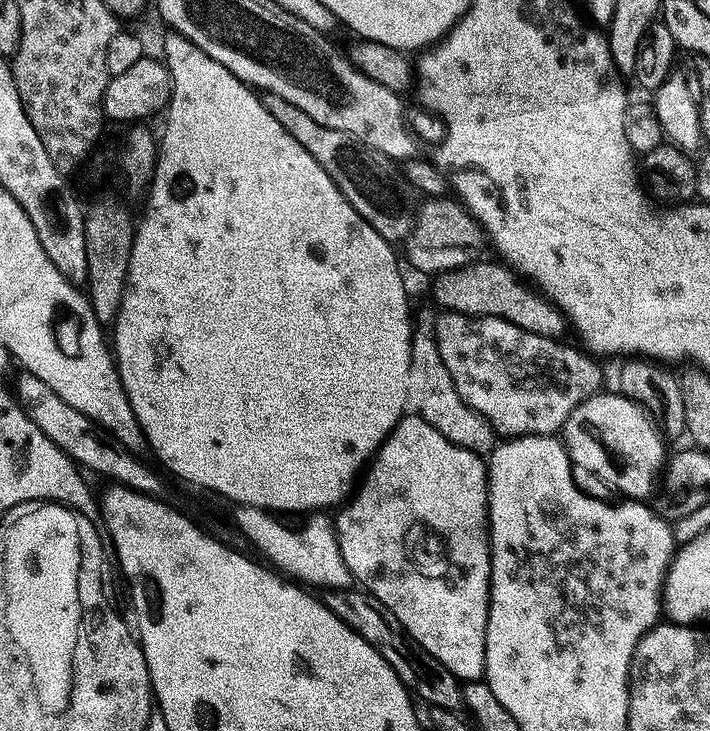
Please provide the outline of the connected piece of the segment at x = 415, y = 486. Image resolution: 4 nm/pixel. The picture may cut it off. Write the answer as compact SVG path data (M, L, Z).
M405 415L400 425L390 434L388 441L382 445L378 455L367 465L362 483L339 512L340 517L337 515L334 520L336 537L340 543L342 558L346 558L346 566L350 566L353 581L389 608L391 614L394 614L405 628L408 639L421 653L432 655L462 682L483 681L486 666L486 630L492 605L492 538L488 522L488 466L485 457L462 446L454 446L450 438L442 438L442 434L438 434L438 430L434 430L434 426L430 426L430 422L426 422L421 416Z

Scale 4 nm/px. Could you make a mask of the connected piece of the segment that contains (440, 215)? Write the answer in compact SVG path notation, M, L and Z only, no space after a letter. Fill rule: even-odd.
M428 198L419 205L416 225L406 241L407 248L409 262L429 278L435 278L444 272L481 263L485 259L484 251L489 251L490 241L484 227L469 214L459 199Z

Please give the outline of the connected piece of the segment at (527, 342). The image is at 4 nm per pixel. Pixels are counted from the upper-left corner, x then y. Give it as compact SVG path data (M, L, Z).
M457 312L441 317L436 324L435 351L442 354L442 362L446 362L446 370L450 370L450 378L454 378L454 386L458 386L458 394L462 394L466 406L478 410L497 437L556 436L563 433L570 414L582 402L601 395L600 387L604 384L601 361L579 347L559 344L551 335L539 336L498 318L463 316Z

